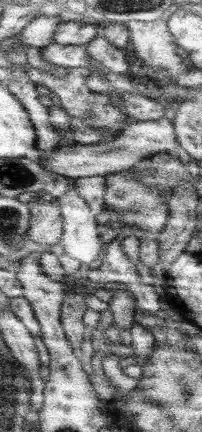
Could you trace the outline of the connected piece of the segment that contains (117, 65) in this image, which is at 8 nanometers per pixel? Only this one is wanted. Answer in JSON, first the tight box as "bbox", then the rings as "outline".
{"bbox":[83,22,127,76],"outline":[[[98,22],[98,32],[96,36],[87,44],[83,44],[87,55],[90,60],[99,62],[107,72],[113,72],[113,74],[124,74],[127,76],[127,60],[125,60],[125,52],[107,44],[107,41],[102,36],[103,25]]]}

